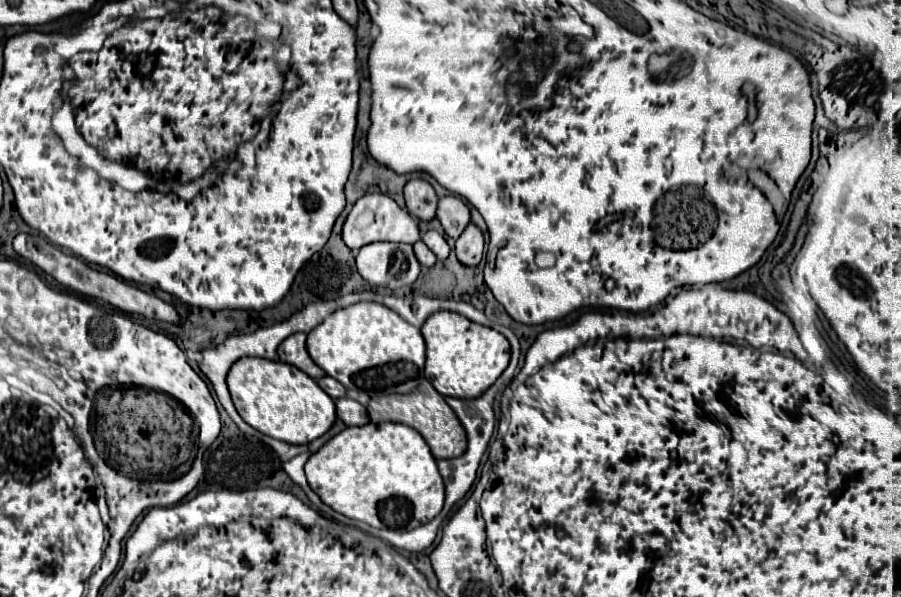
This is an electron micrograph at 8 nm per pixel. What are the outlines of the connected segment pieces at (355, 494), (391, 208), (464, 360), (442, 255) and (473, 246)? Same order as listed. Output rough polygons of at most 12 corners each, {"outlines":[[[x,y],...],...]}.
{"outlines":[[[346,427],[306,463],[312,491],[376,529],[444,505],[424,437]],[[384,193],[354,203],[342,239],[416,243],[418,221]],[[452,311],[422,327],[426,377],[476,399],[510,363],[498,331]],[[426,231],[422,241],[438,259],[448,257],[450,247],[438,231]],[[468,223],[456,239],[460,263],[476,267],[484,255],[482,231]]]}

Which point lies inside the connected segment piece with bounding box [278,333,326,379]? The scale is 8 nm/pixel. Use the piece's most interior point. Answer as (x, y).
(293, 350)

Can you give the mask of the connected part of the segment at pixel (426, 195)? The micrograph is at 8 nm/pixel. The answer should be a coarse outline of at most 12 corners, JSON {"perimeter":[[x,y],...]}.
{"perimeter":[[424,179],[404,187],[412,215],[430,221],[436,213],[436,191]]}

